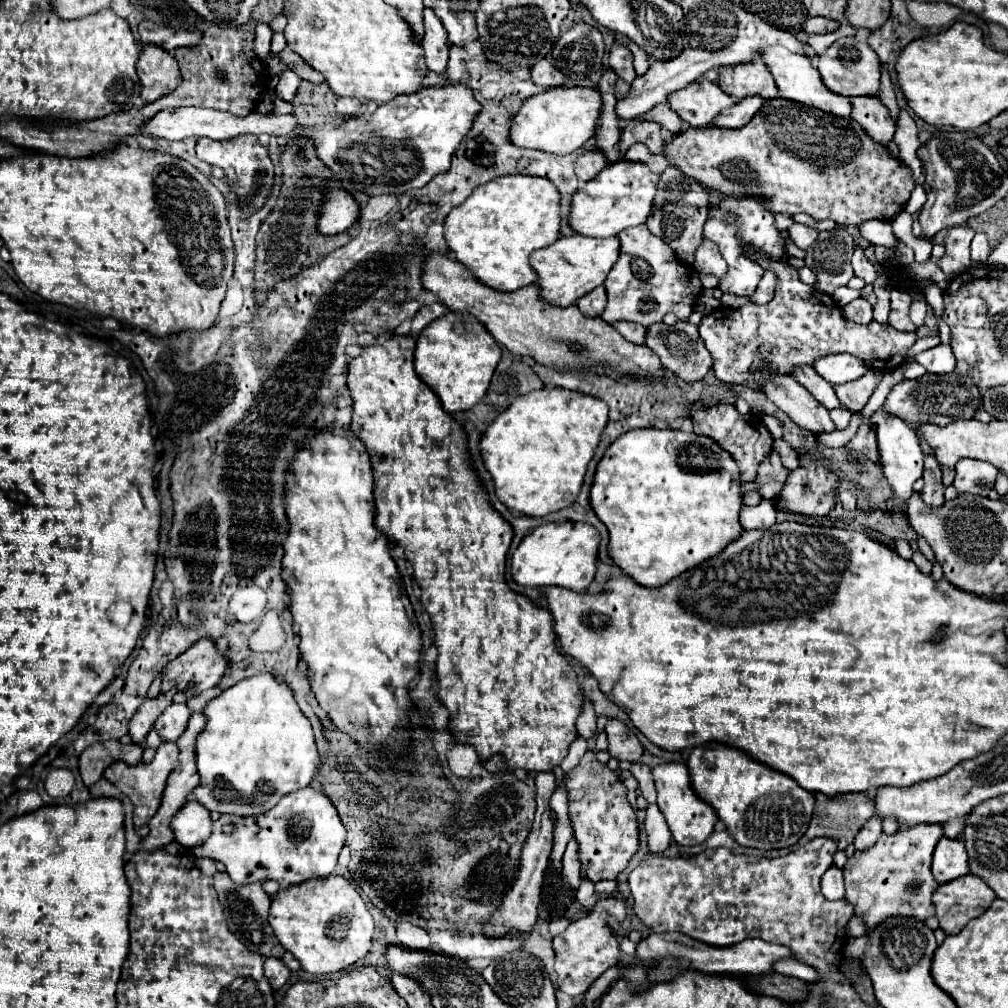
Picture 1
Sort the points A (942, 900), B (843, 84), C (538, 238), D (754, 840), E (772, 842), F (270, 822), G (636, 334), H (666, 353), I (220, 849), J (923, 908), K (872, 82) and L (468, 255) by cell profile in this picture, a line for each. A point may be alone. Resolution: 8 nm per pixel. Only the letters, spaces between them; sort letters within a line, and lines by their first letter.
A
B K
C L
D E
F I
G
H
J

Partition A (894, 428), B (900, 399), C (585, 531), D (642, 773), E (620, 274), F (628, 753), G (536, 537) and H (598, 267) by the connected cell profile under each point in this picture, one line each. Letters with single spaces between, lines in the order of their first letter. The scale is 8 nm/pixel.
A
B
C G
D
E
F
H

